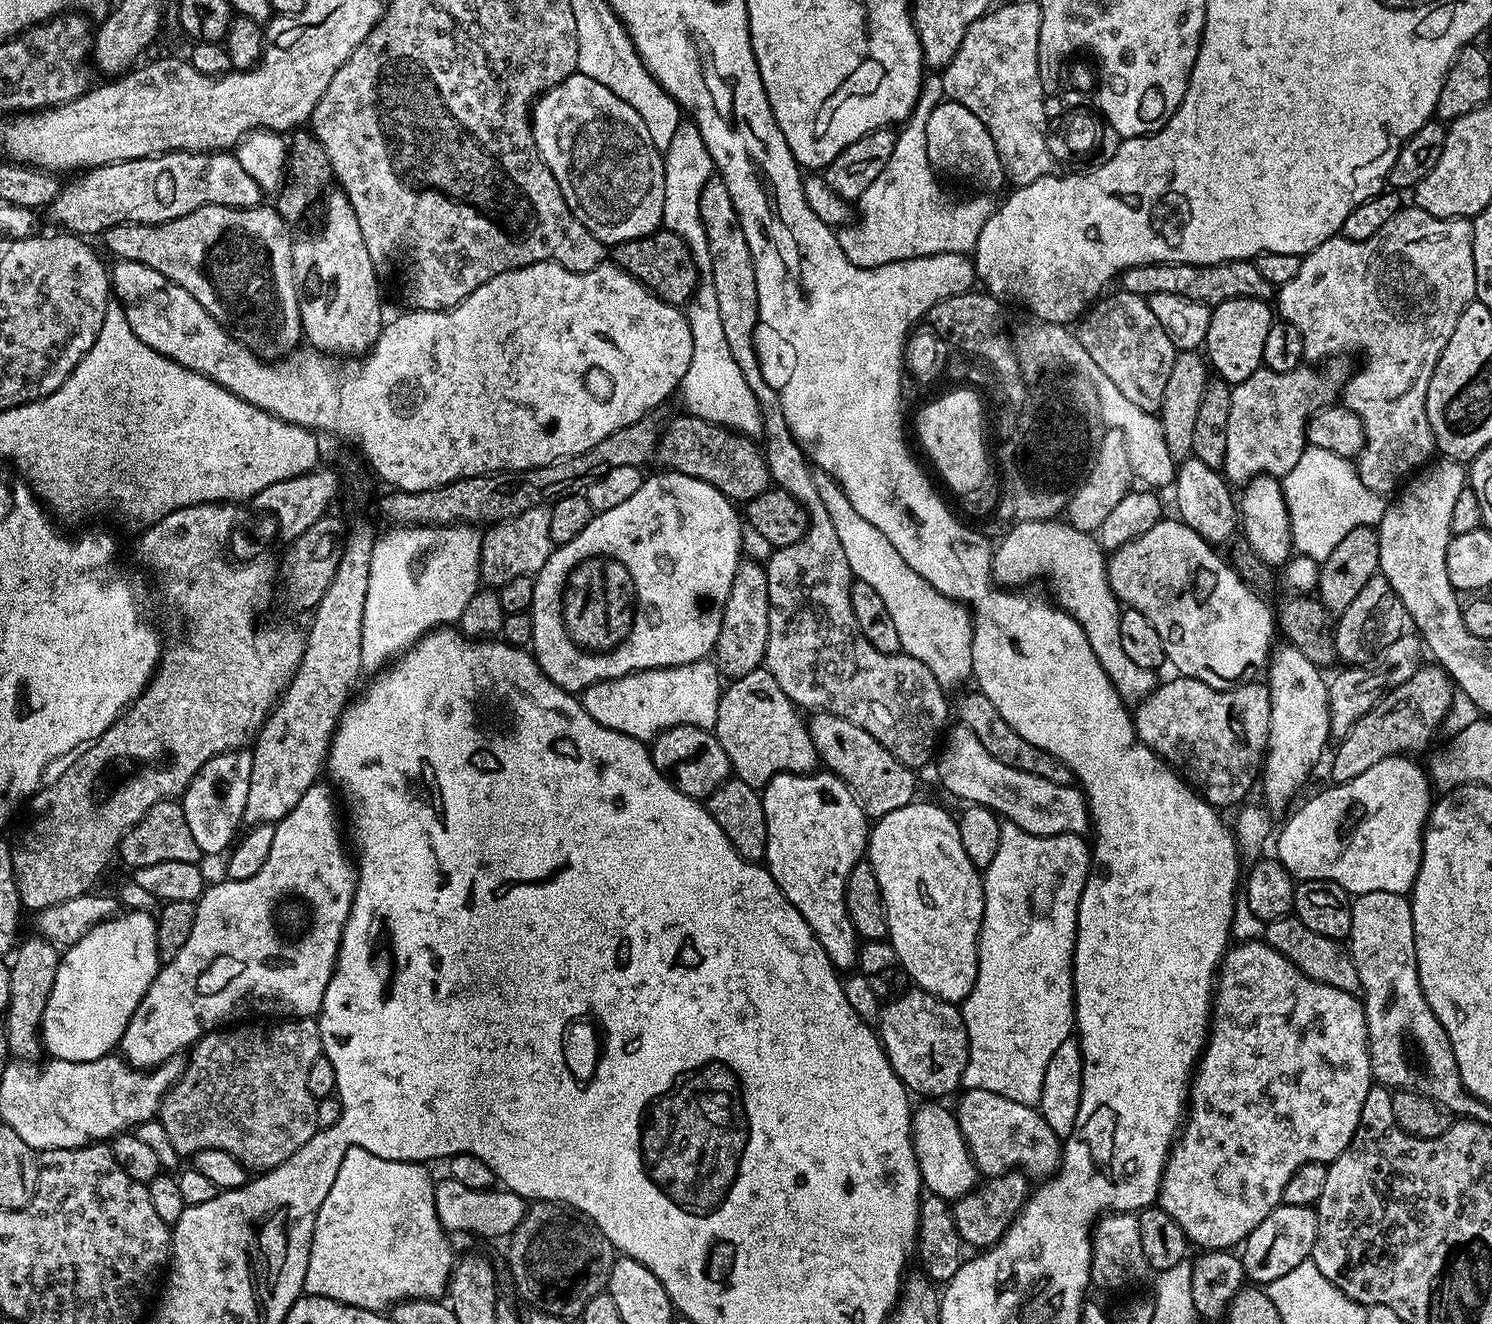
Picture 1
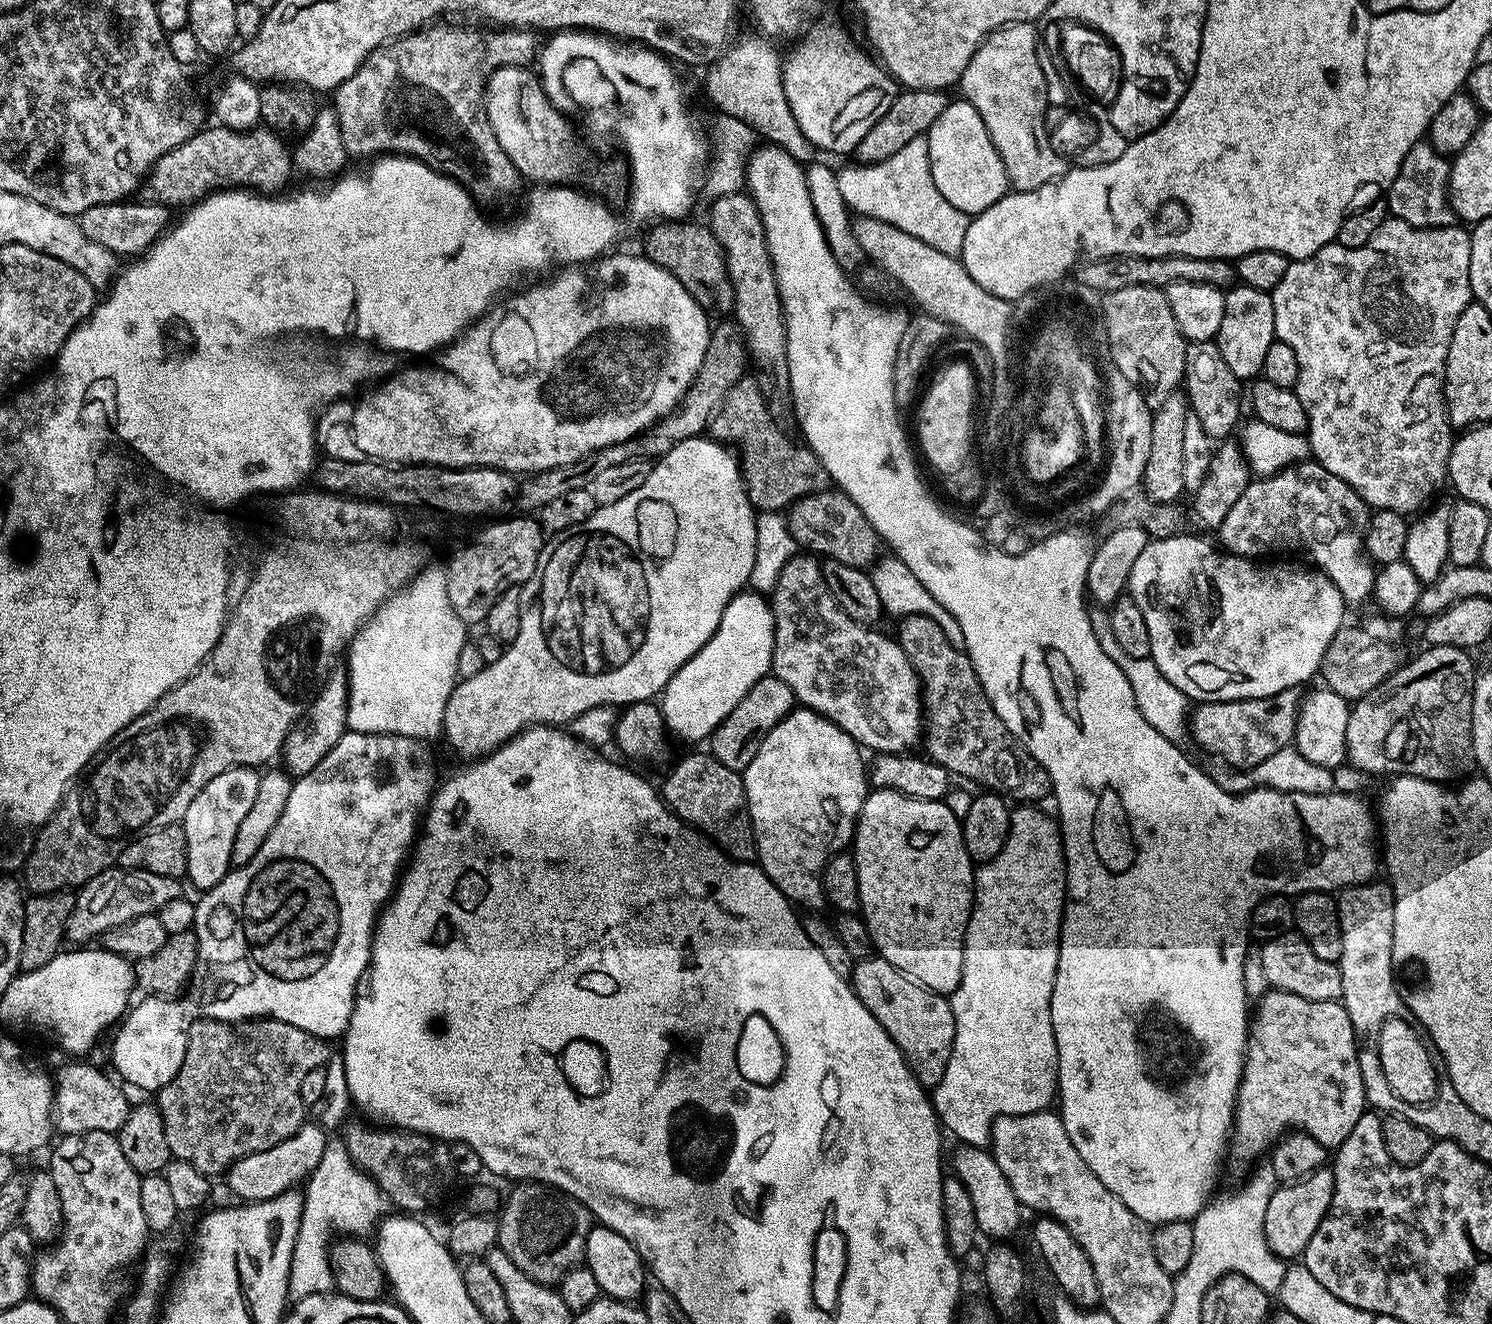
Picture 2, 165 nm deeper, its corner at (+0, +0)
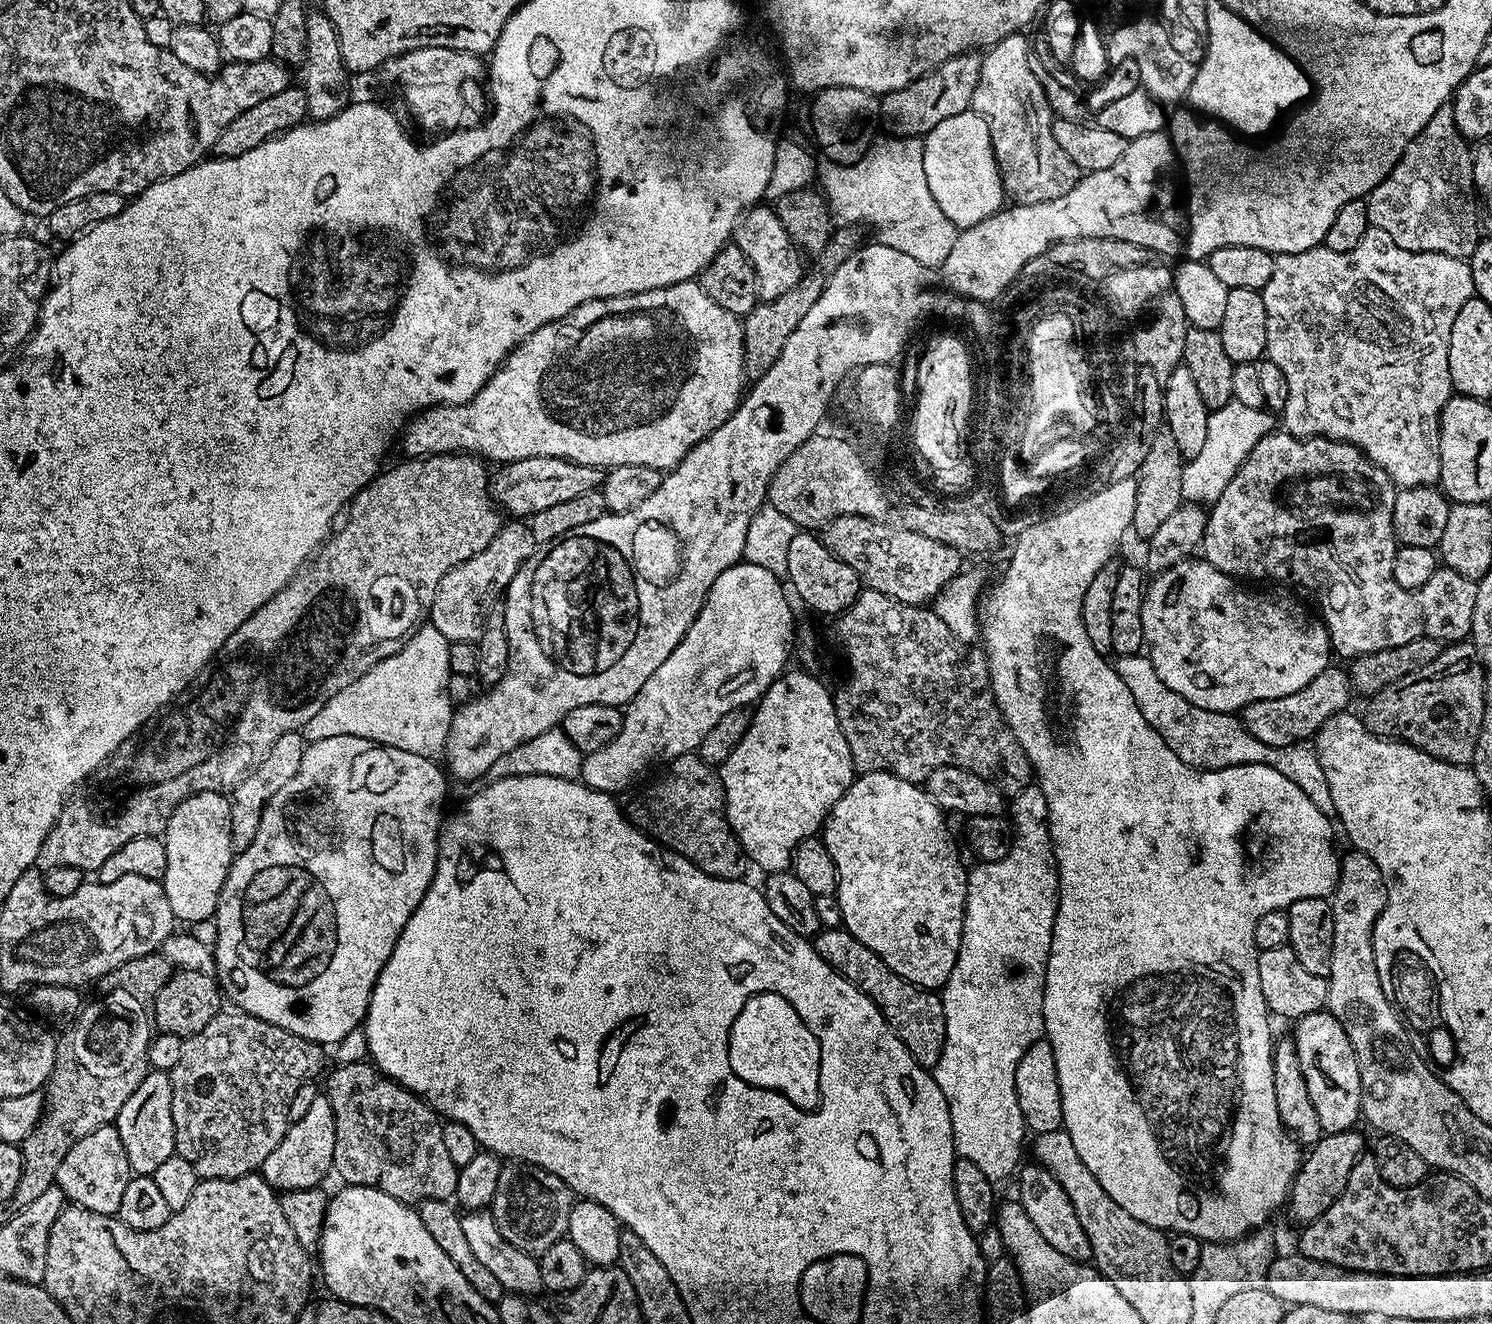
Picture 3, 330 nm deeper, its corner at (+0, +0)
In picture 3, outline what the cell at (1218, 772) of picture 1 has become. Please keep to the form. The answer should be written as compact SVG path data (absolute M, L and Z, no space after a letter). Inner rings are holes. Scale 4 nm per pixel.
M1329 666L1314 678L1302 690L1294 690L1294 694L1286 694L1282 698L1255 700L1242 709L1242 719L1246 730L1258 738L1258 742L1266 742L1266 746L1285 748L1291 744L1308 742L1321 731L1331 716L1345 711L1349 707L1348 692L1350 693L1350 676L1335 666Z

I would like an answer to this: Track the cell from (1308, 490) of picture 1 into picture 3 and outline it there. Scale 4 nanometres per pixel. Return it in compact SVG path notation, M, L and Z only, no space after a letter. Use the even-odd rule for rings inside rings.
M1232 399L1226 406L1213 408L1206 422L1206 442L1196 456L1185 463L1182 470L1182 494L1184 500L1201 506L1210 506L1226 490L1230 478L1244 465L1244 459L1254 450L1262 438L1277 431L1278 420L1271 411L1254 406L1242 406Z

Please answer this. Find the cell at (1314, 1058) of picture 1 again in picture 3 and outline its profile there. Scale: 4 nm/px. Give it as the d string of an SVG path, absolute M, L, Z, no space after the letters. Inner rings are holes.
M1321 1010L1314 1014L1306 1014L1295 1021L1294 1039L1298 1052L1298 1062L1302 1066L1302 1074L1306 1078L1306 1090L1310 1090L1310 1098L1314 1102L1314 1110L1318 1110L1318 1122L1322 1122L1325 1133L1346 1132L1357 1127L1356 1119L1361 1119L1360 1075L1354 1050L1350 1046L1350 1038L1346 1038L1346 1030L1334 1018L1332 1013Z

